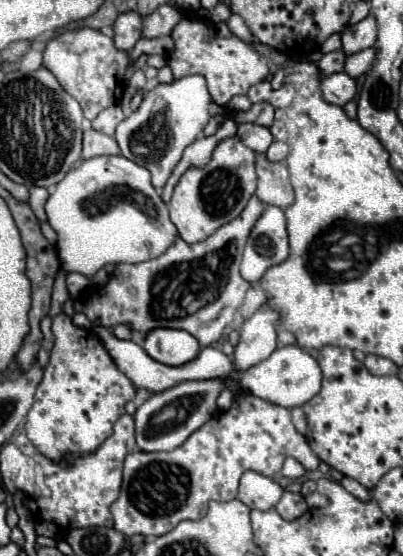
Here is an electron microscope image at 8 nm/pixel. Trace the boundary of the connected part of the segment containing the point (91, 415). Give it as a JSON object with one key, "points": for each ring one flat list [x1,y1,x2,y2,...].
{"points":[[64,314,54,318,52,332,54,348,24,430,40,454,62,462,66,454,92,454,112,434,114,422,124,414,126,402,134,400,136,388,116,368,96,334,76,328]]}

